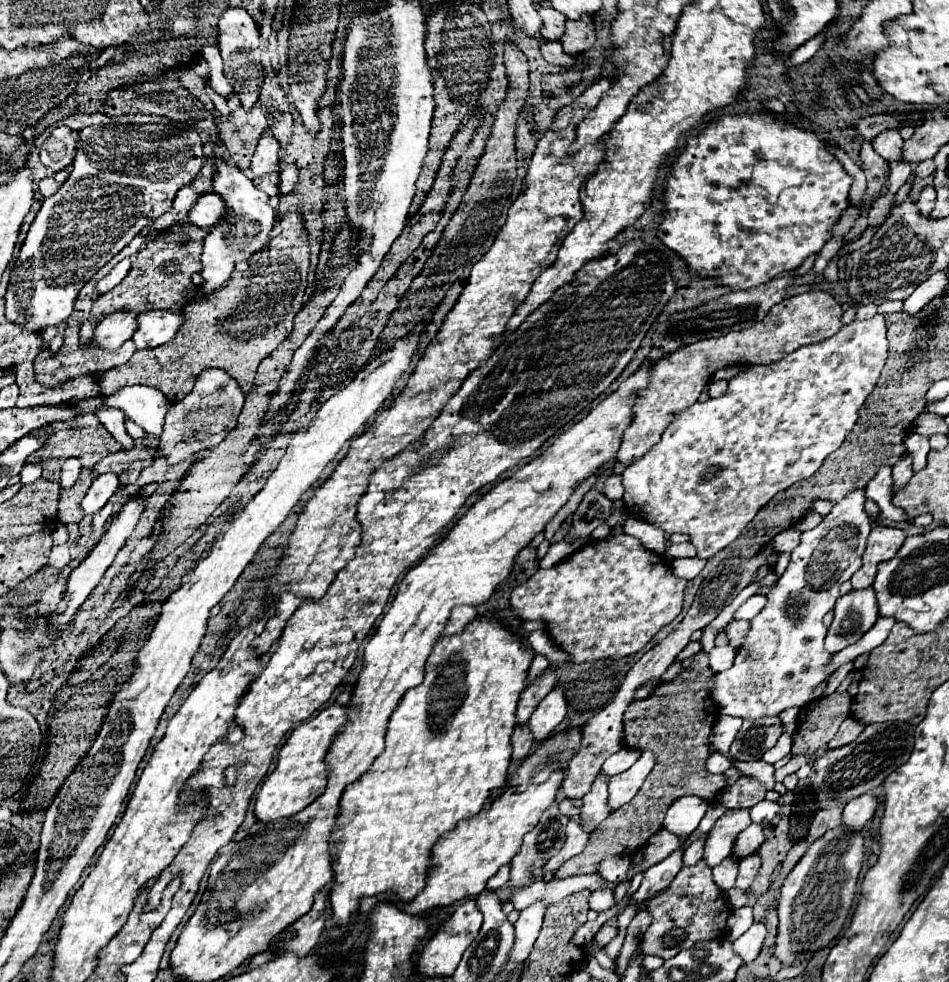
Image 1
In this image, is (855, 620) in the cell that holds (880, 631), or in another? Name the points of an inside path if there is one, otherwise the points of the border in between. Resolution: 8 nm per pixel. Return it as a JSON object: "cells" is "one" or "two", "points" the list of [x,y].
{"cells":"two","points":[[834,653],[840,652],[847,646],[858,642],[863,637],[863,634],[866,634],[875,625],[880,616]]}

